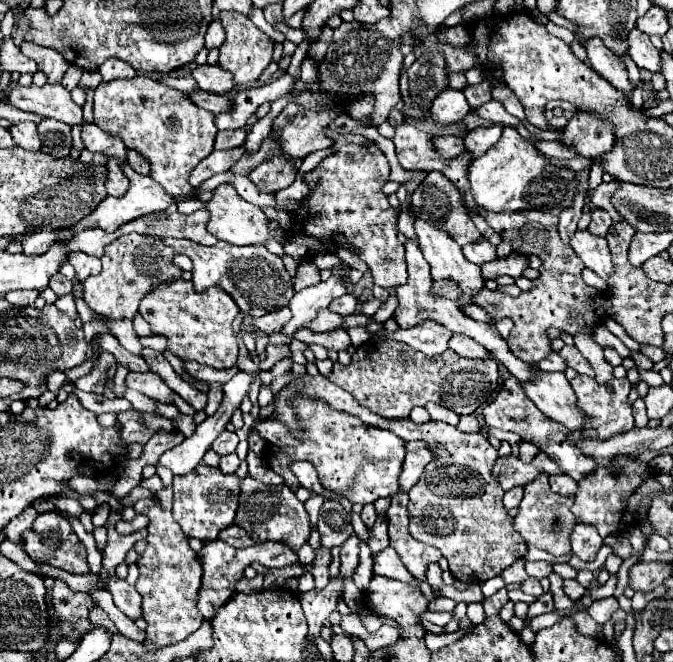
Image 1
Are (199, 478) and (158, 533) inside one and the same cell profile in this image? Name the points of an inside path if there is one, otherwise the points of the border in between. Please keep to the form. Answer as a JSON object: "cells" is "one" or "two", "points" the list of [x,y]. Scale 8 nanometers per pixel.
{"cells":"two","points":[[174,477],[172,485],[172,515],[174,516],[175,522],[179,524],[179,526],[183,529],[184,535],[187,535],[188,537]]}

